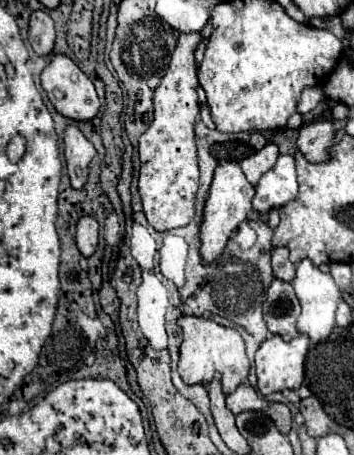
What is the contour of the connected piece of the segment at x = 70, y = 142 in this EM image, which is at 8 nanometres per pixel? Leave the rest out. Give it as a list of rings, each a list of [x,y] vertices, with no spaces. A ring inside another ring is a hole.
[[[79,127],[65,129],[65,161],[73,189],[81,189],[89,177],[89,163],[97,155],[93,143],[81,133]]]

